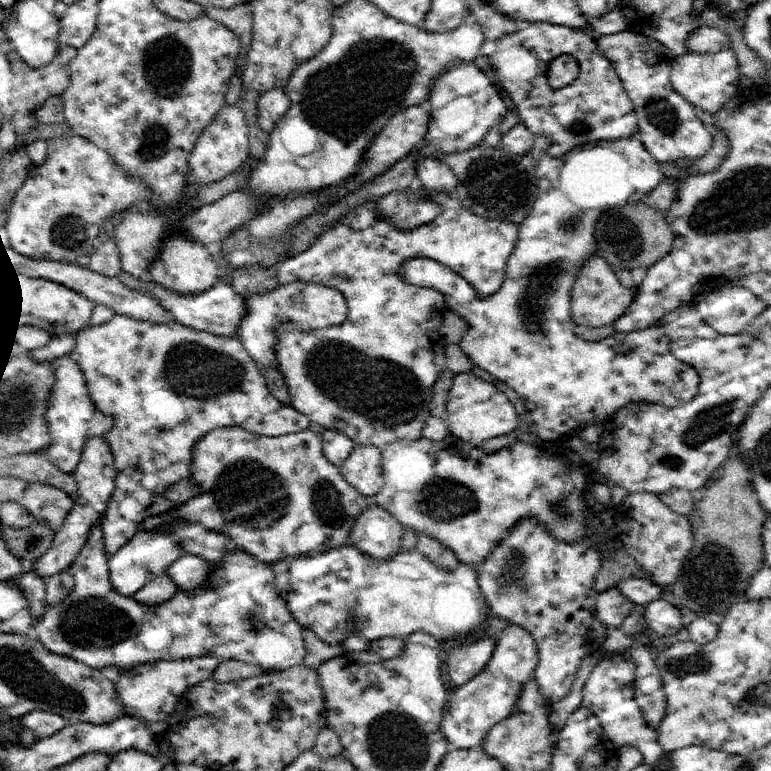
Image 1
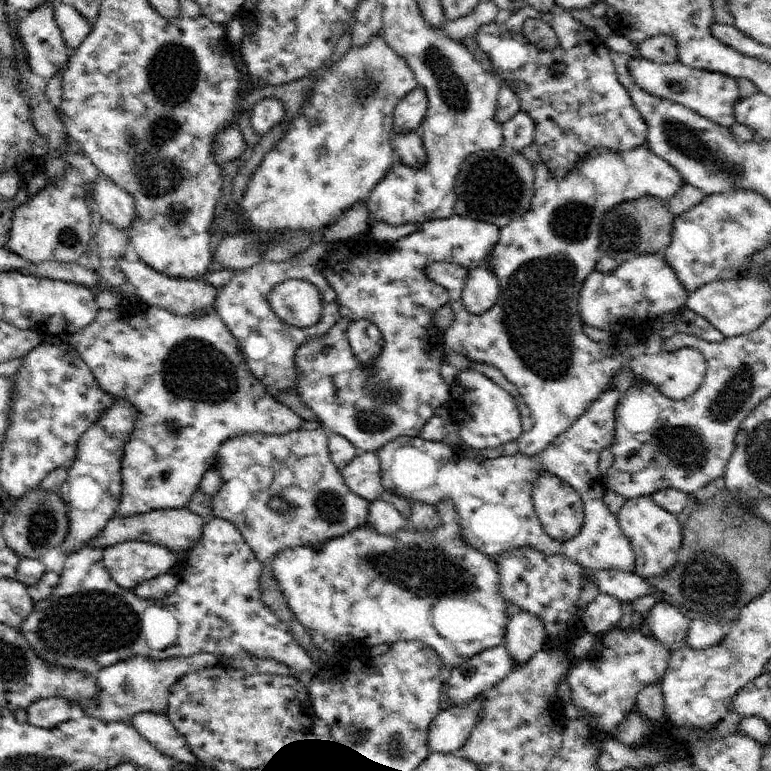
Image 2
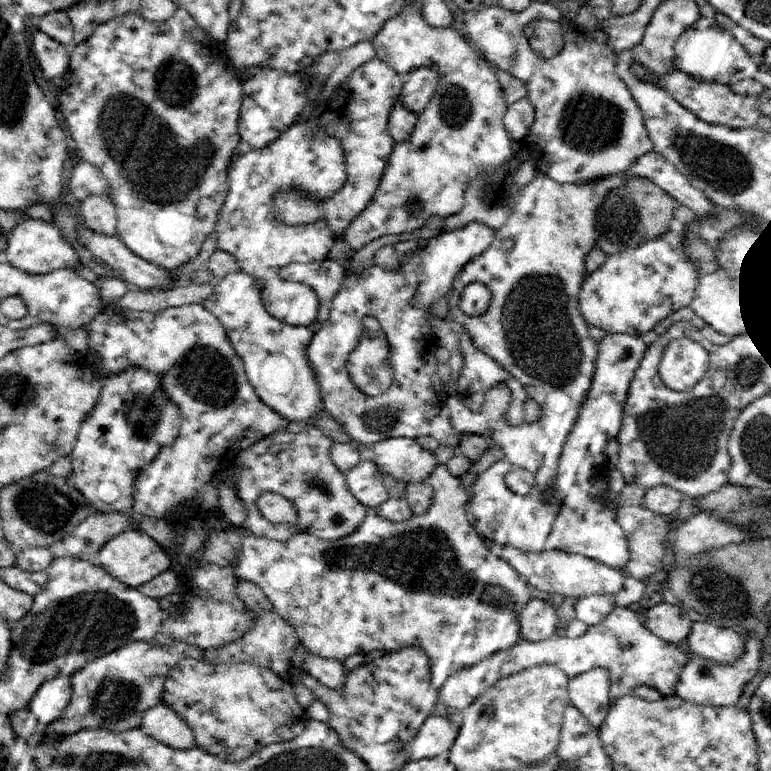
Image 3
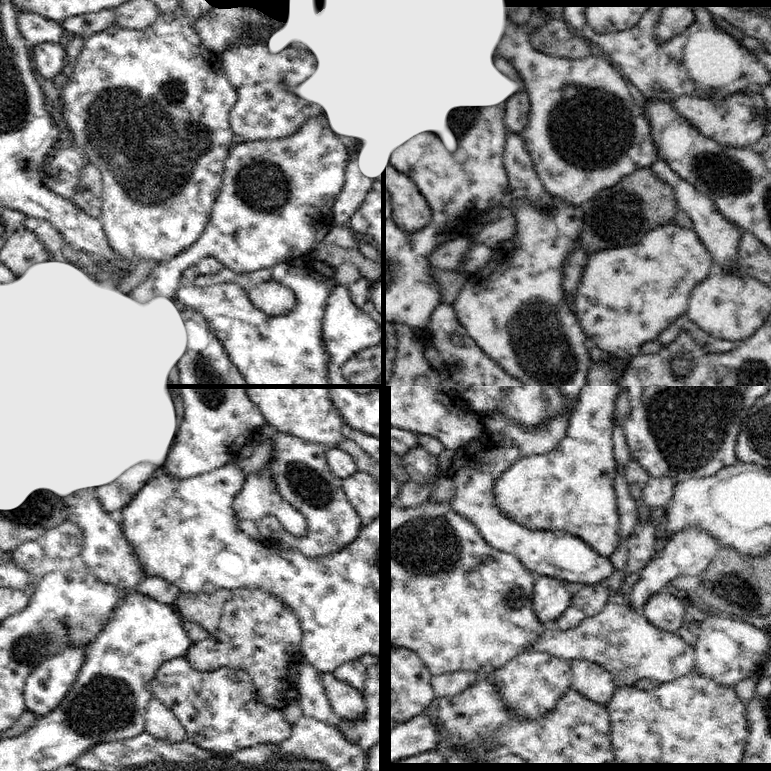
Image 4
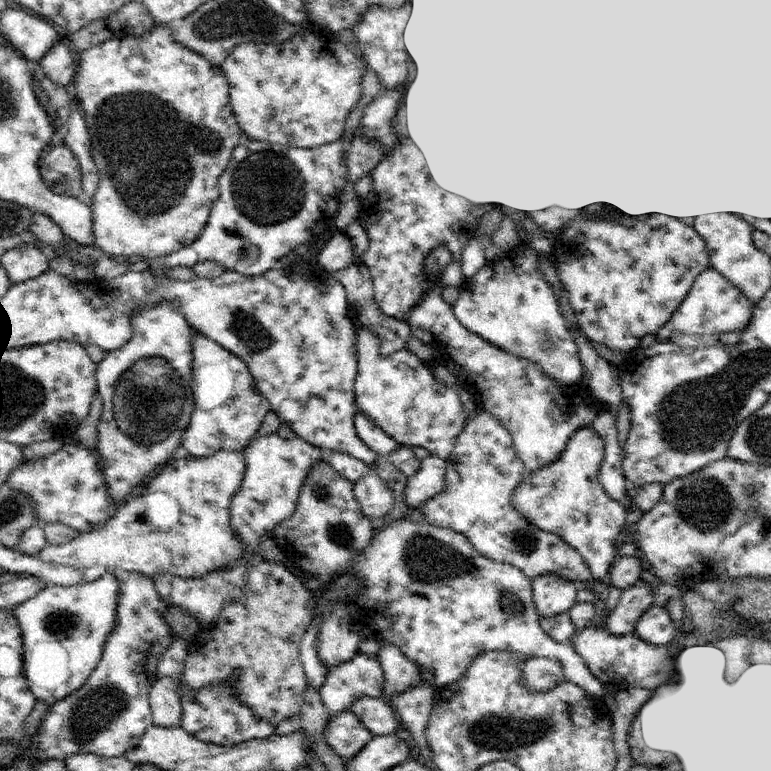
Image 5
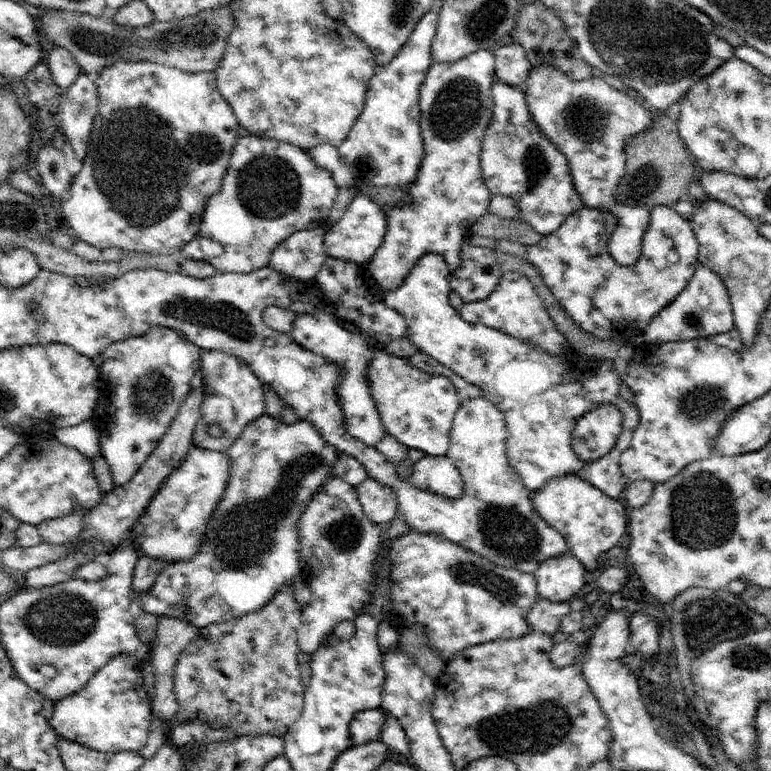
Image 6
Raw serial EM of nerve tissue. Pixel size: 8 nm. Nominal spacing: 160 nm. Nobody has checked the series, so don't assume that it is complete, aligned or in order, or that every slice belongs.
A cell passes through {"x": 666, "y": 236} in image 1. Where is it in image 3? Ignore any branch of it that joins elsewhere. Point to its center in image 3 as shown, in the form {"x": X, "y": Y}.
{"x": 640, "y": 212}

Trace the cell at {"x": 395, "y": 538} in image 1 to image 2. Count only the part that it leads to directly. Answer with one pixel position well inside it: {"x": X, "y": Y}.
{"x": 383, "y": 518}

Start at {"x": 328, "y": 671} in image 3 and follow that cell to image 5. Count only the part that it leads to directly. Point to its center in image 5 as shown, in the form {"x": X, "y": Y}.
{"x": 376, "y": 714}

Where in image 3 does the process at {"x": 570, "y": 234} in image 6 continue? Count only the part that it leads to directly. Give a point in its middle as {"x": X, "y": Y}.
{"x": 634, "y": 290}

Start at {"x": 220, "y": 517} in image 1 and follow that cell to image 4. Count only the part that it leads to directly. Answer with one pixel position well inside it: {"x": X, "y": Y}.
{"x": 299, "y": 468}

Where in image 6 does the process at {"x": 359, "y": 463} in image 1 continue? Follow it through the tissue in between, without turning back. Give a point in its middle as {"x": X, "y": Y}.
{"x": 380, "y": 504}

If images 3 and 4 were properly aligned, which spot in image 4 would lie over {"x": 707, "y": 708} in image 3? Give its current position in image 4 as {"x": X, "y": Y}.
{"x": 712, "y": 699}

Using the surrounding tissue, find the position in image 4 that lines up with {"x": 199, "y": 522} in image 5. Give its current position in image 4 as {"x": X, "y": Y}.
{"x": 192, "y": 525}

